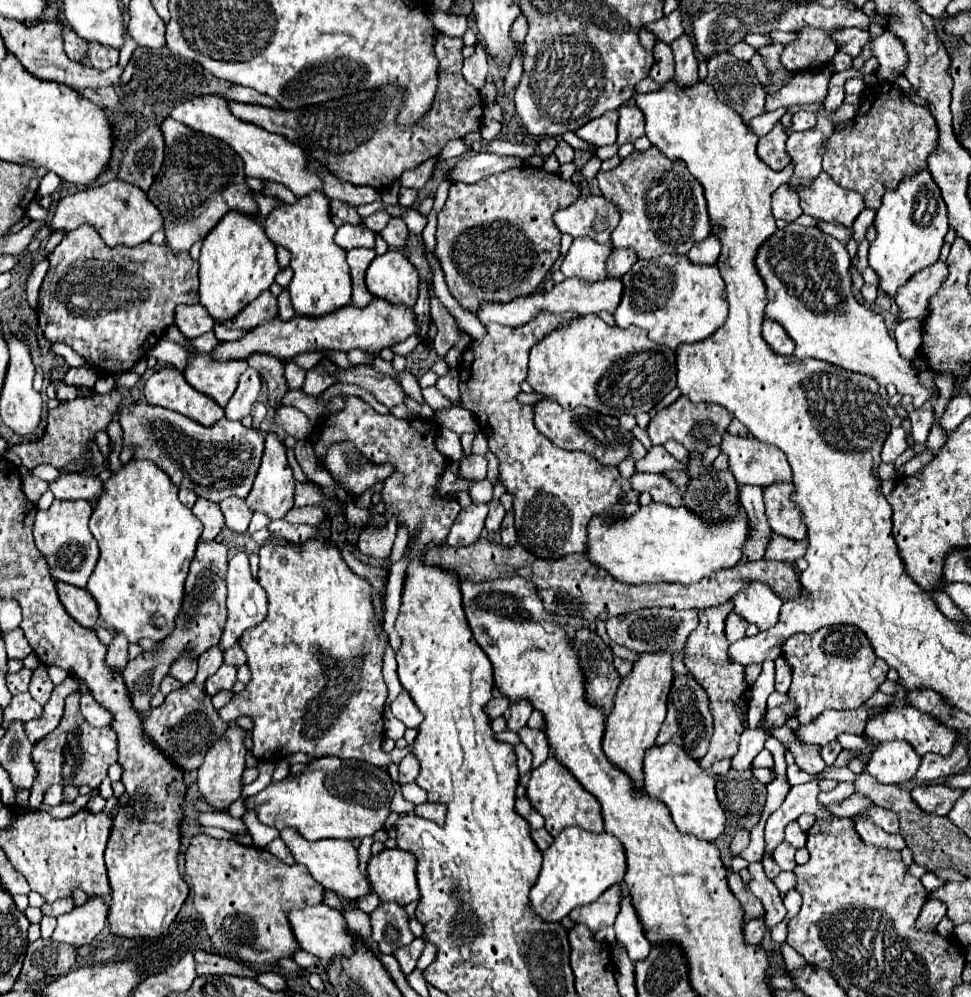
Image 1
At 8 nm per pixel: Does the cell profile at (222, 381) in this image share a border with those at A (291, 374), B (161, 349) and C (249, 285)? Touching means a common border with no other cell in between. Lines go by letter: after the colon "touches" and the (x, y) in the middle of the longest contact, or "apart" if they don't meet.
A: apart
B: touches (186, 360)
C: apart

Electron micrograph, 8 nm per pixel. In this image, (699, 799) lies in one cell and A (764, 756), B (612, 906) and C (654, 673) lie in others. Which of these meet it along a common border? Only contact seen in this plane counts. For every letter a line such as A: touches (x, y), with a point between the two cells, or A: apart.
A: apart
B: apart
C: touches (643, 765)

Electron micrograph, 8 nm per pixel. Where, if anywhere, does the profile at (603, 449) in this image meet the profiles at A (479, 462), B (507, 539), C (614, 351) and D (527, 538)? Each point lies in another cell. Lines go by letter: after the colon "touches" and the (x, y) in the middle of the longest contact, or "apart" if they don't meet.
A: apart
B: apart
C: touches (580, 405)
D: touches (562, 447)

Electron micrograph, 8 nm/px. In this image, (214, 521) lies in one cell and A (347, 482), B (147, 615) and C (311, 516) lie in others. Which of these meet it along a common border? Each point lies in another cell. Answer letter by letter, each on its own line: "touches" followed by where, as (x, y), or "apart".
A: apart
B: touches (200, 521)
C: apart

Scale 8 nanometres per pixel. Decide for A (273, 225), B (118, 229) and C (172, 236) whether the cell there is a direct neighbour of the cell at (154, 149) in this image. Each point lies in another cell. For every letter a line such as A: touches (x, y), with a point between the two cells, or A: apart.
A: apart
B: touches (132, 183)
C: touches (162, 160)

